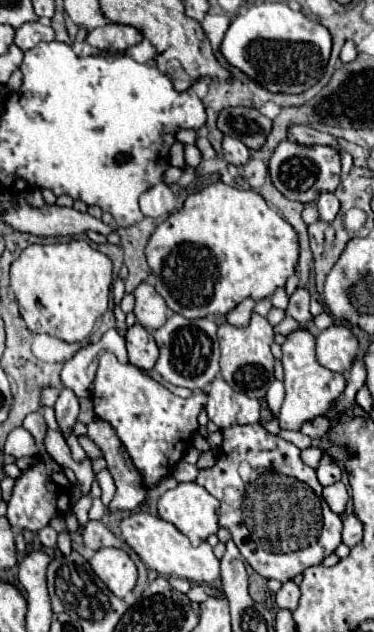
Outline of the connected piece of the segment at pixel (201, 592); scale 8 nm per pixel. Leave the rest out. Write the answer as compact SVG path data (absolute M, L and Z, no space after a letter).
M193 585L187 593L187 597L193 601L193 603L203 603L207 597L211 597L211 593L217 593L217 589L209 587L209 585Z

